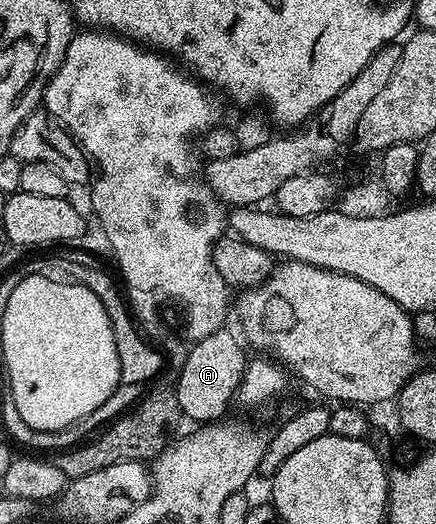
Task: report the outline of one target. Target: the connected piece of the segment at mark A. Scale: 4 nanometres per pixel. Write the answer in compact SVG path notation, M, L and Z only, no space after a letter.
M220 330L209 334L209 338L201 338L194 341L190 345L191 353L183 360L183 369L179 372L179 384L176 383L174 385L174 390L177 394L180 413L186 419L188 416L191 420L199 420L195 422L218 421L226 413L223 411L230 406L231 400L233 404L233 401L236 399L239 391L239 383L243 380L243 371L247 368L248 357L246 355L243 356L244 345L241 343L240 337L238 335L235 337L233 333L227 331Z

